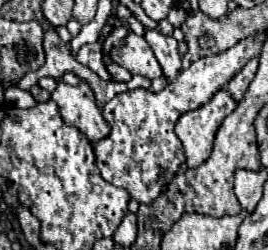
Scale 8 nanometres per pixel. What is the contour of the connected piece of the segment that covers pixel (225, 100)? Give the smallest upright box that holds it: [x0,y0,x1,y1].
[175,89,237,169]

